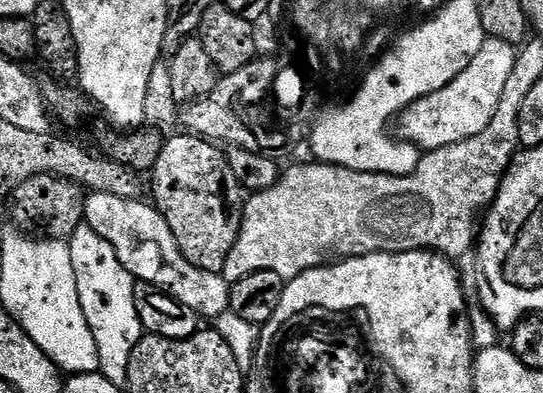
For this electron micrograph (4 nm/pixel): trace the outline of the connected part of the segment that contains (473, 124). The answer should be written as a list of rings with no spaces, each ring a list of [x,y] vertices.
[[[490,37],[484,38],[477,57],[473,57],[473,61],[465,65],[465,69],[453,82],[445,89],[437,89],[437,93],[429,93],[429,97],[421,97],[397,116],[398,138],[419,148],[420,152],[426,153],[441,149],[445,145],[457,145],[461,141],[469,141],[469,137],[477,137],[477,133],[489,129],[489,121],[493,121],[497,113],[497,105],[501,105],[501,93],[505,93],[505,84],[513,73],[516,54],[516,44]]]

